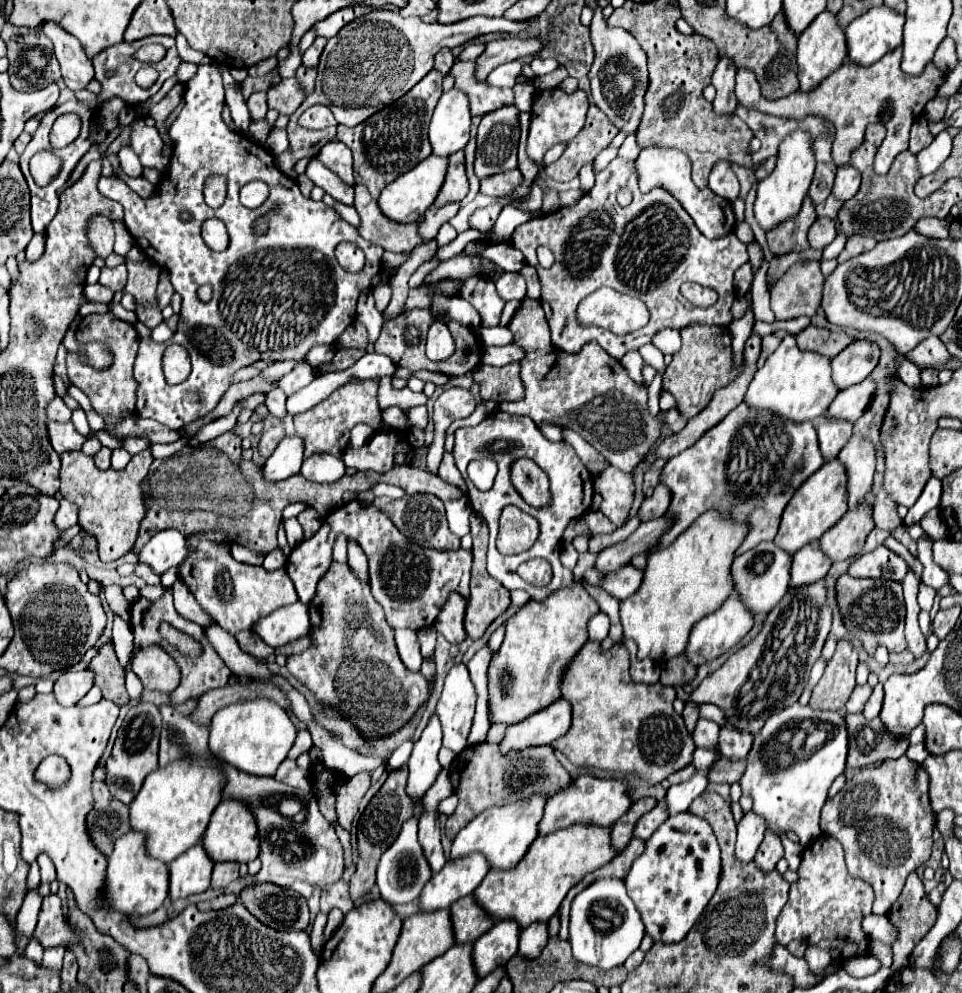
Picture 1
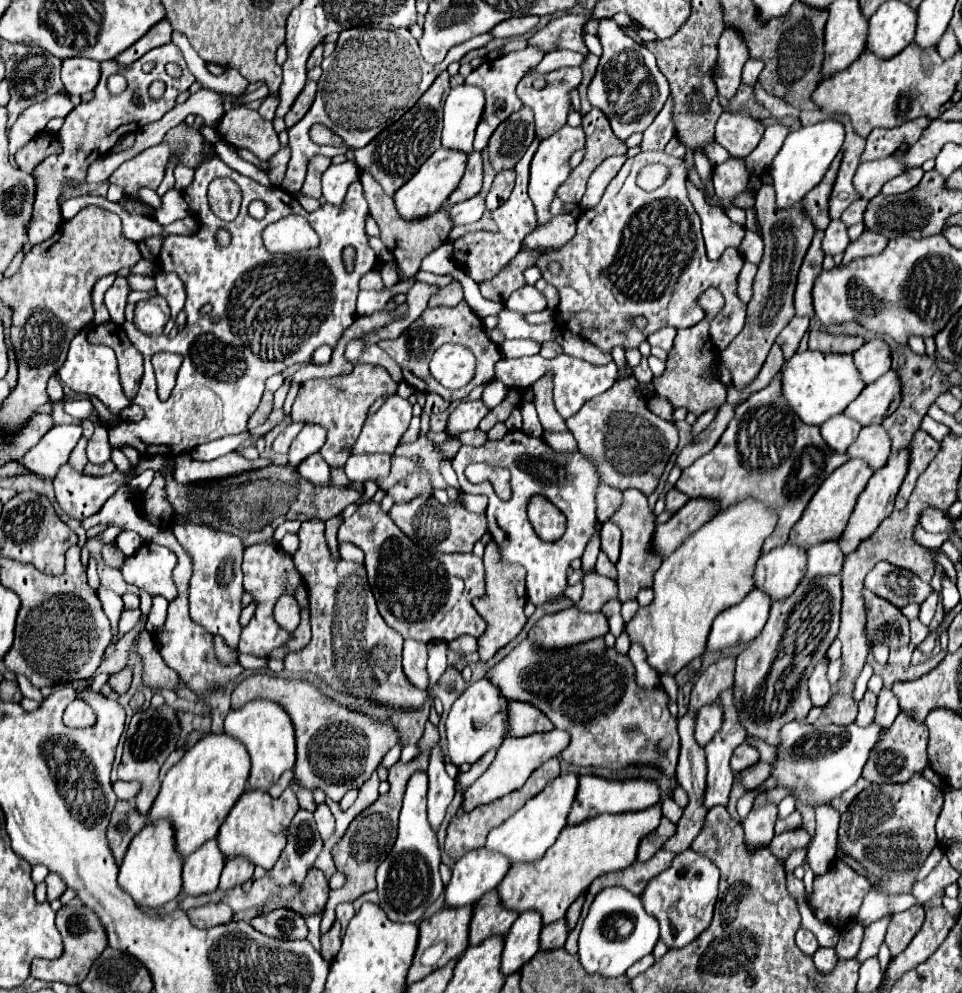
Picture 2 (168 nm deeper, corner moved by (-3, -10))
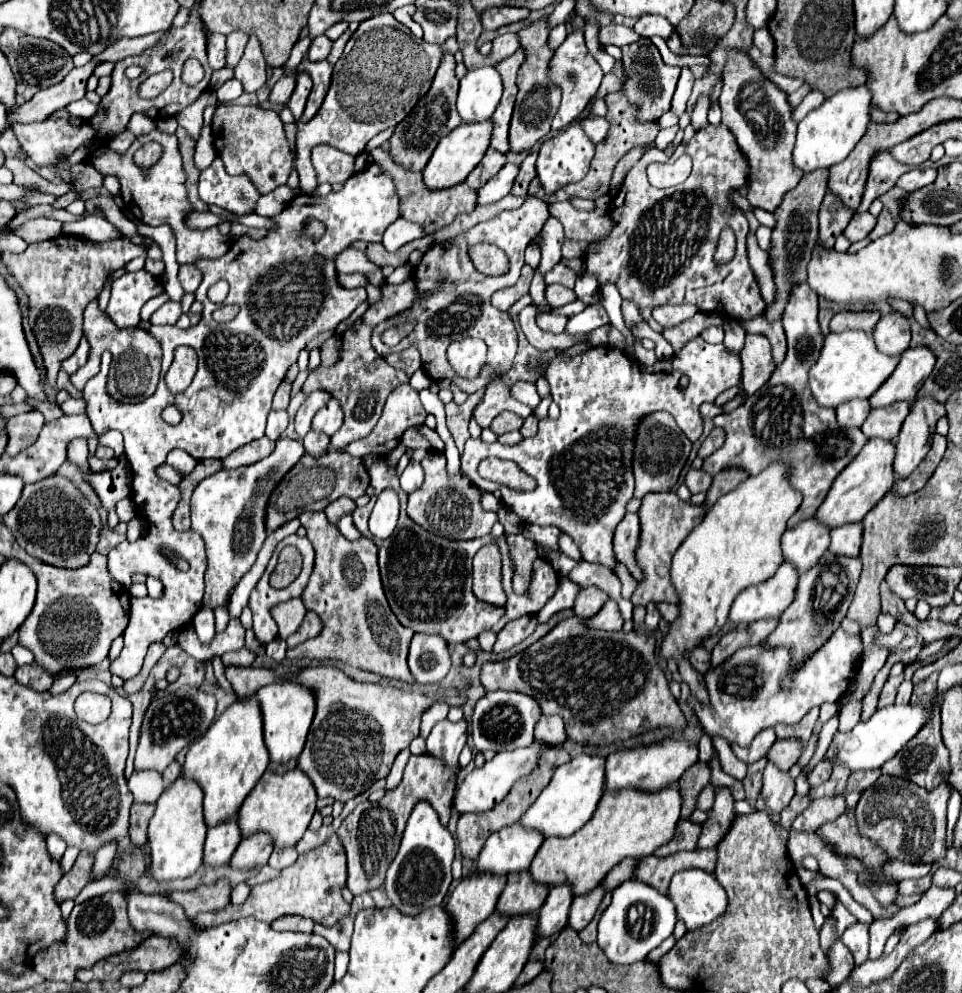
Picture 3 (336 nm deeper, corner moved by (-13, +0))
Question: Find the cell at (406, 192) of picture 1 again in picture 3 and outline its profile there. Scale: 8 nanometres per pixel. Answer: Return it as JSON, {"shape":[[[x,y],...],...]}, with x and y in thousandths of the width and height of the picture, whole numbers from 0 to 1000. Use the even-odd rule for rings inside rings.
{"shape":[[[511,119],[503,121],[503,123],[491,123],[491,125],[478,125],[474,131],[470,131],[466,137],[462,137],[447,163],[441,169],[441,185],[447,191],[459,191],[459,189],[470,189],[478,183],[484,181],[484,177],[489,175],[491,169],[495,169],[495,165],[501,161],[501,157],[505,155],[507,147],[509,147],[509,137],[511,137]]]}

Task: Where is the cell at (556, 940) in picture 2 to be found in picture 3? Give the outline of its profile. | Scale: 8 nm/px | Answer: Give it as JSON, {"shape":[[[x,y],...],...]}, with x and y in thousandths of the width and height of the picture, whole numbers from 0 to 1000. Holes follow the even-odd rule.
{"shape":[[[622,892],[620,896],[615,896],[611,900],[599,902],[595,908],[595,914],[593,914],[593,935],[597,935],[597,937],[609,935],[615,928],[628,900],[630,900],[630,894]]]}

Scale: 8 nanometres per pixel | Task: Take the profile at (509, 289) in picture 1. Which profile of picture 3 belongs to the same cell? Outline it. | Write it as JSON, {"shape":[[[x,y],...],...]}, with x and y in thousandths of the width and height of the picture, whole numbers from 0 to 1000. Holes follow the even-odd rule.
{"shape":[[[574,286],[568,290],[568,300],[570,300],[570,306],[576,308],[576,310],[582,310],[582,308],[588,308],[593,304],[599,302],[599,296],[597,292],[584,288],[584,286]]]}

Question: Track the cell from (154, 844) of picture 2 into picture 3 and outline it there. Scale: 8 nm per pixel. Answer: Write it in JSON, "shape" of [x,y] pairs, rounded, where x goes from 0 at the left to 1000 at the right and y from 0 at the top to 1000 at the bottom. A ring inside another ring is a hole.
{"shape":[[[185,783],[177,790],[166,806],[162,808],[162,820],[156,826],[154,834],[154,852],[158,856],[158,882],[162,886],[183,886],[202,880],[212,862],[212,844],[214,844],[214,828],[210,820],[210,796],[206,790],[193,783]]]}

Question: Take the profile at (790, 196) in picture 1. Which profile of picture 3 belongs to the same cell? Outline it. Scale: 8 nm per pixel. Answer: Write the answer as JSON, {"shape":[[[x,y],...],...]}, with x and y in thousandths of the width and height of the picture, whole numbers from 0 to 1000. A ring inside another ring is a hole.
{"shape":[[[898,85],[890,89],[877,89],[865,99],[859,99],[854,107],[840,113],[838,119],[830,125],[825,165],[834,173],[844,173],[848,169],[863,169],[875,163],[892,145],[892,141],[900,135],[900,127],[904,123],[904,101],[906,95]]]}

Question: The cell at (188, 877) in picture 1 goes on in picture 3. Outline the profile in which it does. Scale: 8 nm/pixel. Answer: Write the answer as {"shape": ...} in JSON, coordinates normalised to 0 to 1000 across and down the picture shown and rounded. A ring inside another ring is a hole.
{"shape":[[[245,822],[229,828],[227,832],[216,834],[214,852],[212,852],[212,870],[216,872],[237,870],[249,846],[252,846],[252,840],[249,840]]]}

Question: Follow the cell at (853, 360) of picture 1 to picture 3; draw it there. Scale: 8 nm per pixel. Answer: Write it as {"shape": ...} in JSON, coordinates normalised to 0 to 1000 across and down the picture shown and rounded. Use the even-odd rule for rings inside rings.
{"shape":[[[927,312],[919,316],[911,330],[909,330],[909,342],[915,354],[925,359],[936,359],[944,346],[946,346],[946,324],[940,316]]]}

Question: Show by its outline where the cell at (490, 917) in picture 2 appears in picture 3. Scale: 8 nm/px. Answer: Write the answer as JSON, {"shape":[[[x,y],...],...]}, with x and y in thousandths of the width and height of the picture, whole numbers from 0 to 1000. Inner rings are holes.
{"shape":[[[549,876],[528,880],[528,890],[518,906],[516,916],[530,922],[559,918],[570,902],[570,892],[557,890]]]}

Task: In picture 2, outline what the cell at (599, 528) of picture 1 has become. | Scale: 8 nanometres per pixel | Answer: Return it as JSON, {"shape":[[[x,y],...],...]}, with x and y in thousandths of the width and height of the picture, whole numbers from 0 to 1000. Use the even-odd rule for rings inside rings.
{"shape":[[[628,526],[624,534],[624,544],[626,544],[626,554],[632,558],[634,566],[640,568],[644,560],[644,532],[636,526]]]}

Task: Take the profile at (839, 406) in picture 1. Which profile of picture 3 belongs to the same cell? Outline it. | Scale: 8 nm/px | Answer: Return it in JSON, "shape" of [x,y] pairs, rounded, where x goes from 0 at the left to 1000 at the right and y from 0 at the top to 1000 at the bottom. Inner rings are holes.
{"shape":[[[963,348],[944,350],[936,359],[936,367],[931,369],[929,377],[904,401],[904,409],[917,411],[936,403],[948,405],[954,393],[958,391],[960,383],[967,379],[971,367],[973,367],[973,359],[969,359],[969,352],[965,352]]]}

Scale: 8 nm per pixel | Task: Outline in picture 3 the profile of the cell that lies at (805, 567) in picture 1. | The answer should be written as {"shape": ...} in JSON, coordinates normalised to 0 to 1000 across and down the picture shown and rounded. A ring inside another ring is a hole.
{"shape":[[[896,526],[894,528],[877,528],[873,532],[865,532],[863,536],[863,556],[875,560],[892,560],[896,550]]]}

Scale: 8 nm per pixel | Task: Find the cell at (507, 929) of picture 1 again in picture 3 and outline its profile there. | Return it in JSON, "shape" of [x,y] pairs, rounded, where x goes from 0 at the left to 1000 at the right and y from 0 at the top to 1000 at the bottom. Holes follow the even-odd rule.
{"shape":[[[590,890],[574,892],[559,922],[559,945],[580,941],[586,933],[590,933],[590,916],[593,916],[595,904],[597,904],[595,892]]]}

